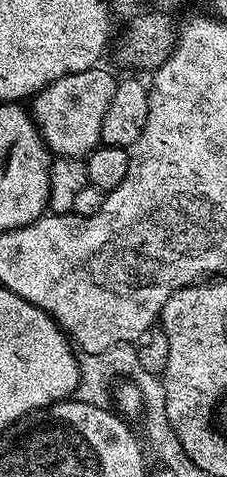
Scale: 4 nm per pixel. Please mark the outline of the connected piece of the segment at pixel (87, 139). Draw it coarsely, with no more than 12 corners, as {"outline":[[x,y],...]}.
{"outline":[[97,66],[33,97],[53,155],[99,147],[117,77]]}

